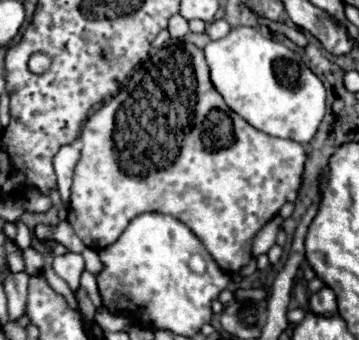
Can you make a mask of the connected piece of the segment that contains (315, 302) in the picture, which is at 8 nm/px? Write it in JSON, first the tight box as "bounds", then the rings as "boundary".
{"bounds":[310,286,338,316],"boundary":[[[324,286],[322,290],[310,294],[310,310],[314,314],[322,314],[322,316],[332,316],[338,312],[336,308],[336,292],[332,292],[332,288]]]}

